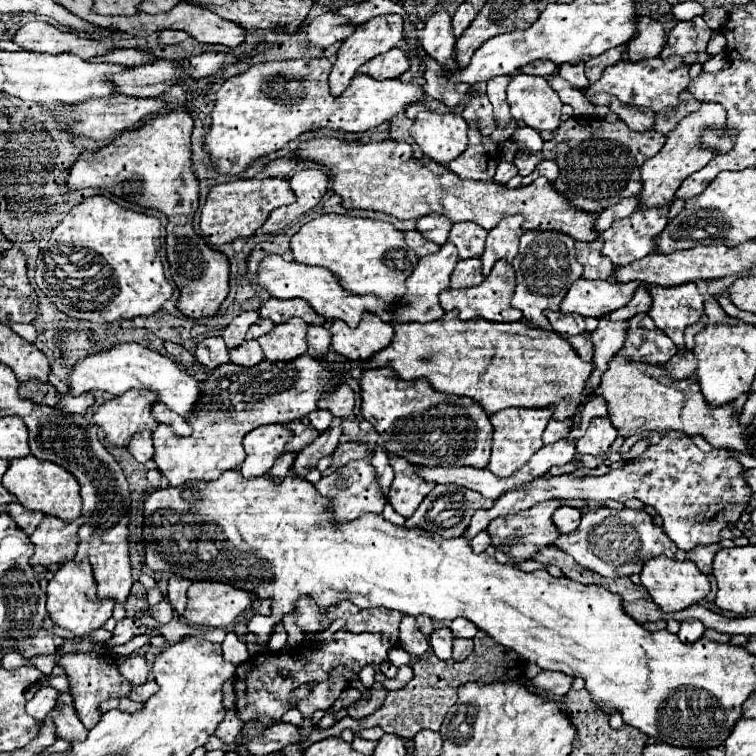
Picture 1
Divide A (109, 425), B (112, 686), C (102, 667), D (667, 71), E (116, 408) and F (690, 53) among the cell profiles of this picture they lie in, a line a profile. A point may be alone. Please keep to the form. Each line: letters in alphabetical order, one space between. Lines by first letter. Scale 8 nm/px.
A E
B C
D
F

